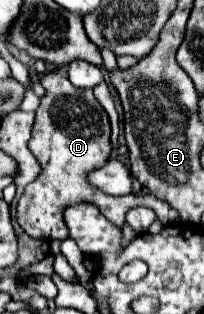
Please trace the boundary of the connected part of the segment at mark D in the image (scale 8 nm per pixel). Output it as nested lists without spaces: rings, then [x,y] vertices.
[[[49,72],[41,76],[41,84],[45,88],[45,96],[41,98],[41,104],[35,112],[35,124],[31,130],[29,150],[41,164],[41,174],[25,188],[23,196],[19,198],[17,206],[17,222],[19,226],[31,236],[31,238],[69,238],[69,228],[65,226],[65,210],[73,204],[95,204],[101,214],[115,224],[117,228],[123,228],[125,216],[135,206],[147,206],[153,208],[157,218],[169,226],[179,224],[177,212],[169,208],[163,200],[157,200],[153,196],[105,196],[103,192],[91,188],[87,184],[87,172],[103,166],[111,154],[111,142],[109,142],[109,116],[93,96],[91,88],[77,88],[69,84],[65,76],[59,72]]]

